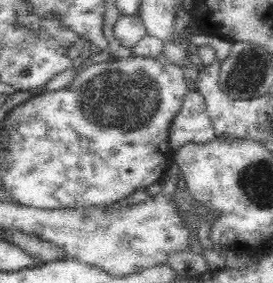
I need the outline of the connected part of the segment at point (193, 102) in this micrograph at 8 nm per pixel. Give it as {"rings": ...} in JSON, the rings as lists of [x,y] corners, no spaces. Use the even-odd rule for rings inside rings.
{"rings":[[[189,90],[182,101],[181,109],[170,125],[170,147],[177,151],[188,142],[206,144],[214,140],[214,137],[216,132],[203,96],[197,90]]]}

